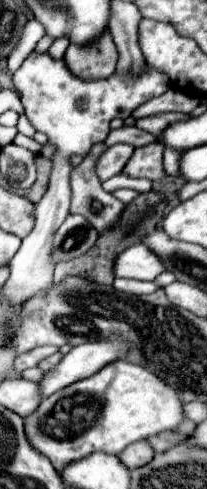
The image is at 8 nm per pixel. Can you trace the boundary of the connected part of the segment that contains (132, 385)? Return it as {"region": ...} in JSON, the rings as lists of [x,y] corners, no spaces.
{"region":[[[131,362],[107,364],[95,376],[79,380],[49,398],[25,420],[25,432],[31,444],[43,452],[55,470],[63,470],[71,460],[91,452],[123,452],[137,440],[175,430],[185,420],[183,402],[175,388],[163,384],[159,376]]]}

